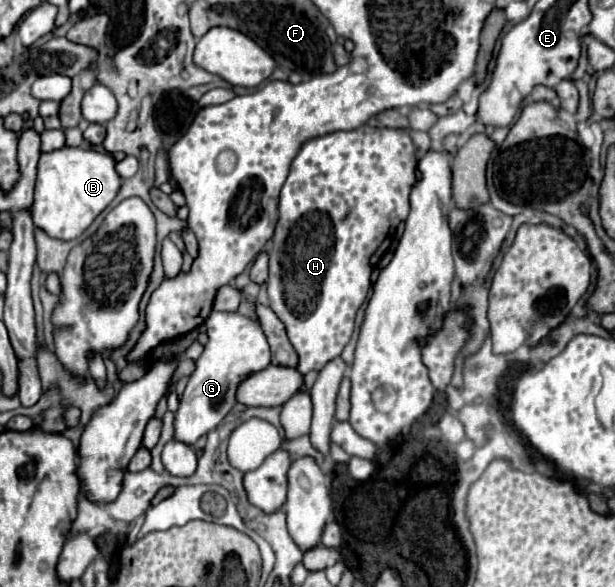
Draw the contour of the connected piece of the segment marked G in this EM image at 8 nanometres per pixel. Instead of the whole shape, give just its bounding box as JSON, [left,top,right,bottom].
[174,311,270,445]

